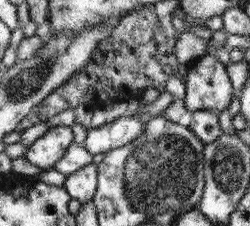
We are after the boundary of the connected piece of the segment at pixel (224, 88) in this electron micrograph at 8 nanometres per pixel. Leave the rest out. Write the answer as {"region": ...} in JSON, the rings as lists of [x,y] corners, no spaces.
{"region":[[[211,52],[190,64],[185,78],[186,94],[183,100],[190,112],[210,110],[219,115],[230,106],[234,87],[230,84],[226,65]]]}

